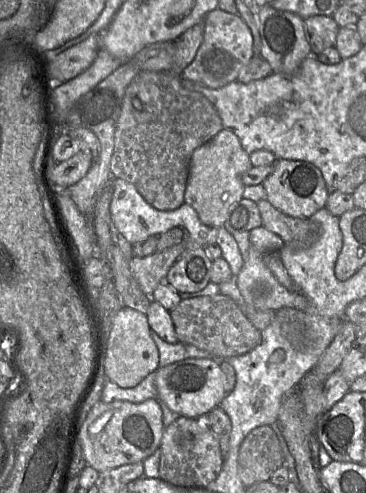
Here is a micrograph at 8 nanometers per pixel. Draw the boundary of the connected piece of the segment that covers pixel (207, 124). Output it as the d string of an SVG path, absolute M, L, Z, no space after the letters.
M140 71L127 86L122 100L110 162L112 177L132 183L157 210L175 210L185 202L194 150L222 129L215 106L201 93L184 88L179 74Z

